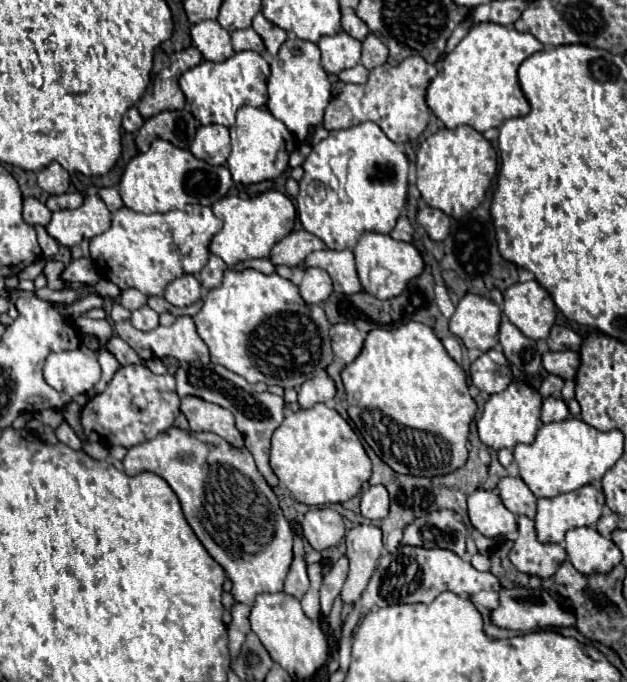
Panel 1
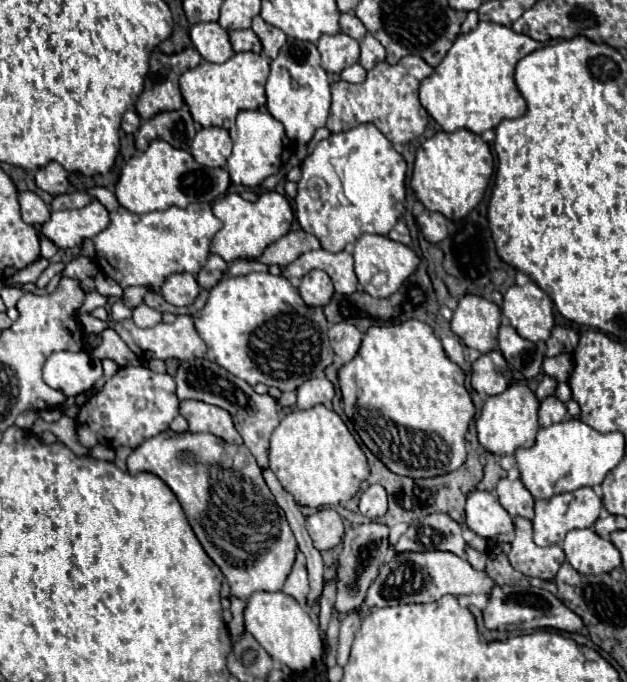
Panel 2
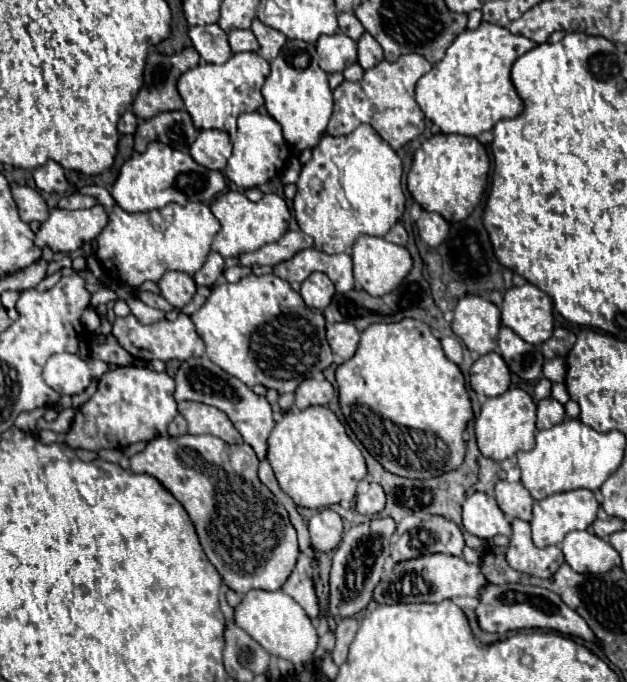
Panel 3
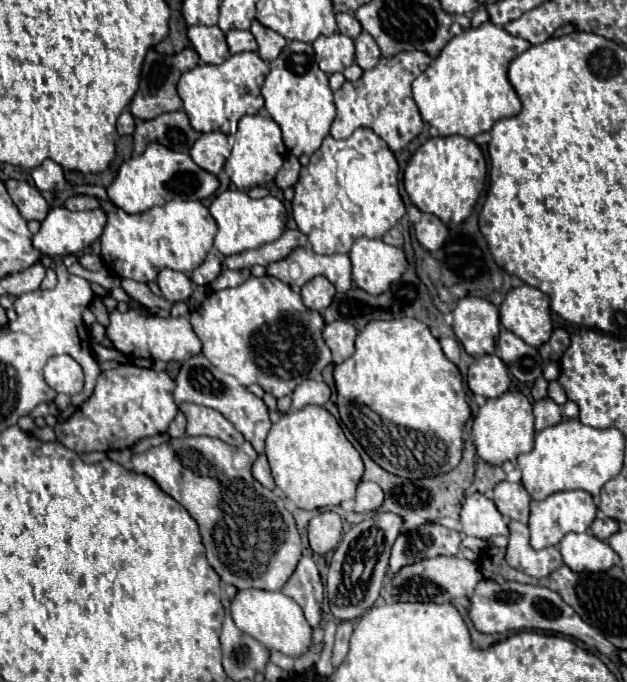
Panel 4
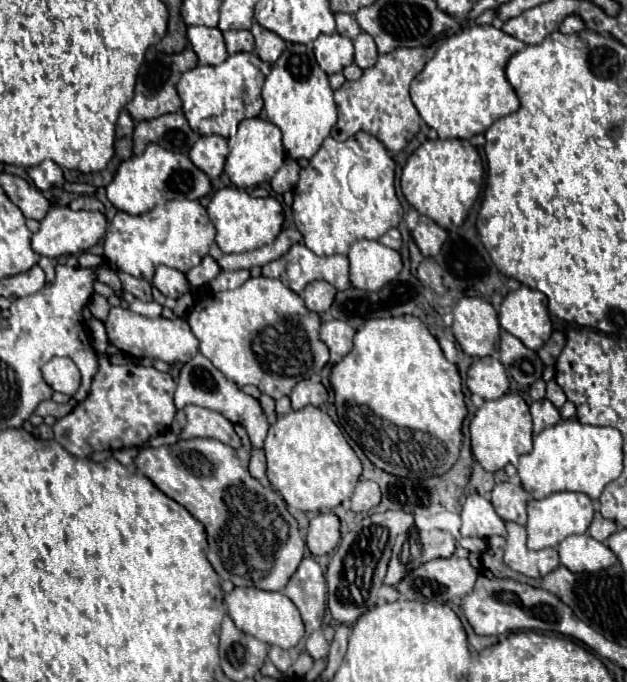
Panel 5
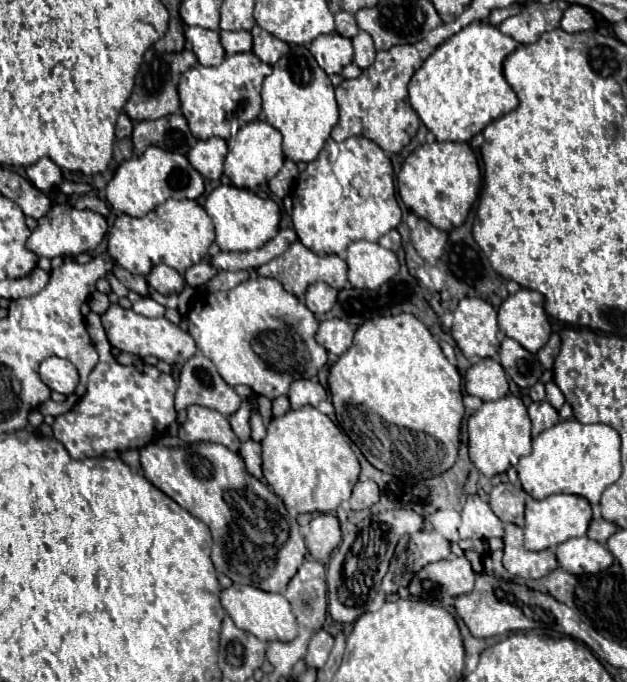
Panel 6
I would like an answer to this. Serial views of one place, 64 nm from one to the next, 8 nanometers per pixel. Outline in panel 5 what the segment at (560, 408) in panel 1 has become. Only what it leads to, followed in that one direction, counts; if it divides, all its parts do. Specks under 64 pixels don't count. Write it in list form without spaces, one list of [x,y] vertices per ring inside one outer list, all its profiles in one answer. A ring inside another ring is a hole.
[[[546,398],[538,400],[538,402],[532,402],[530,412],[532,412],[532,420],[534,420],[534,434],[540,434],[544,428],[554,426],[562,420],[558,408]]]

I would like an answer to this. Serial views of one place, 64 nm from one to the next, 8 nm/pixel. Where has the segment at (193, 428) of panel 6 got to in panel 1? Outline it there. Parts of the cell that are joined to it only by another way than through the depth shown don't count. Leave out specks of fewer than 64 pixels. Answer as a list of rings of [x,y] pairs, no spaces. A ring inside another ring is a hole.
[[[184,396],[182,398],[182,412],[190,422],[190,428],[194,432],[214,432],[222,436],[226,442],[230,442],[234,448],[244,446],[244,438],[236,428],[234,416],[230,410],[206,402],[196,396]]]

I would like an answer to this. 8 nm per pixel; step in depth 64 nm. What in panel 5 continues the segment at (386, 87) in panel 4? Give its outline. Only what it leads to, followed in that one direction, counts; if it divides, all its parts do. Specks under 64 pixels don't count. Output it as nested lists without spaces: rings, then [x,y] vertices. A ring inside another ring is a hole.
[[[436,44],[430,48],[398,48],[396,52],[380,54],[376,66],[364,70],[360,80],[344,82],[342,88],[334,92],[338,122],[334,124],[330,136],[344,142],[364,130],[376,136],[390,152],[400,152],[420,132],[420,114],[410,100],[410,82],[418,76],[434,52]]]

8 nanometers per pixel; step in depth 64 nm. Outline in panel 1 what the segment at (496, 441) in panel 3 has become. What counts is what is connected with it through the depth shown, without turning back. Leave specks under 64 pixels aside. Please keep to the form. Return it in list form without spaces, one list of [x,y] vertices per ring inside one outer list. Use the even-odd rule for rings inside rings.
[[[512,382],[504,392],[492,394],[488,398],[482,418],[478,420],[480,440],[494,450],[500,450],[500,448],[512,450],[518,442],[530,444],[540,428],[540,410],[542,410],[540,392],[530,388],[526,382]]]

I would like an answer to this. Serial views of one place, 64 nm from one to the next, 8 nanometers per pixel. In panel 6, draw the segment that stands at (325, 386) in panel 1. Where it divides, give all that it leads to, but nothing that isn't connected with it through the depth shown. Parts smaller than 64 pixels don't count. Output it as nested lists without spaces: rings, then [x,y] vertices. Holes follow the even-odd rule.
[[[296,380],[292,384],[292,388],[290,388],[288,398],[290,398],[292,410],[302,408],[306,404],[318,406],[318,402],[326,400],[326,390],[318,382],[312,382],[312,380]]]

